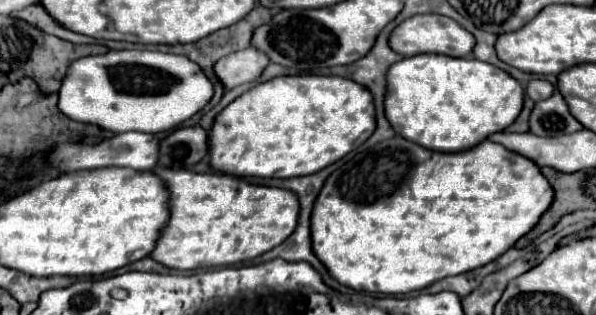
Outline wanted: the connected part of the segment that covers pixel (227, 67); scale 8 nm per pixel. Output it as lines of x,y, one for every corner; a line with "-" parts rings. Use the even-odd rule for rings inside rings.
248,46
218,60
214,72
222,80
226,90
230,90
244,82
254,82
268,64
270,58
266,58
262,50
258,50
256,46

